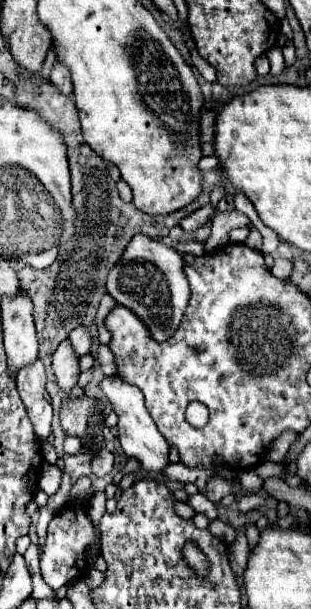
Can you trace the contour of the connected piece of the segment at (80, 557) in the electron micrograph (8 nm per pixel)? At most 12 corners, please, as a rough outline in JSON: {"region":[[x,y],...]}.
{"region":[[68,501],[48,525],[40,569],[52,589],[82,577],[100,529]]}

